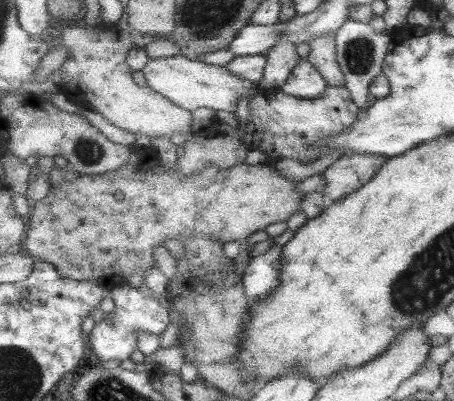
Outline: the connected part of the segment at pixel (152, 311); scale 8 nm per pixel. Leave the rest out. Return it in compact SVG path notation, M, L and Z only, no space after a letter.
M127 284L114 289L114 310L106 312L107 319L95 324L89 333L89 351L100 360L131 360L134 351L138 349L137 331L150 331L152 334L162 334L170 327L170 312L166 306L158 302L158 297L146 296L136 287Z

